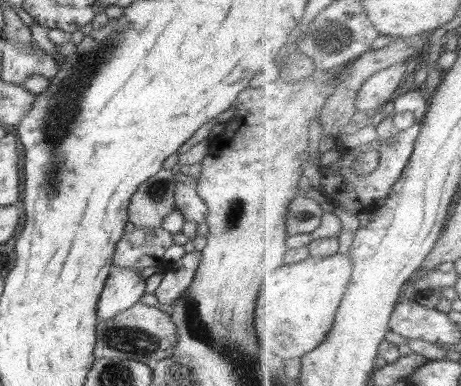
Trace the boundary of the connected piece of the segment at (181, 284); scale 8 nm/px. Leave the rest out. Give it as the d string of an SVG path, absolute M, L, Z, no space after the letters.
M201 251L184 254L170 269L164 271L163 279L154 291L159 304L173 307L174 300L182 296L190 286L200 263Z

